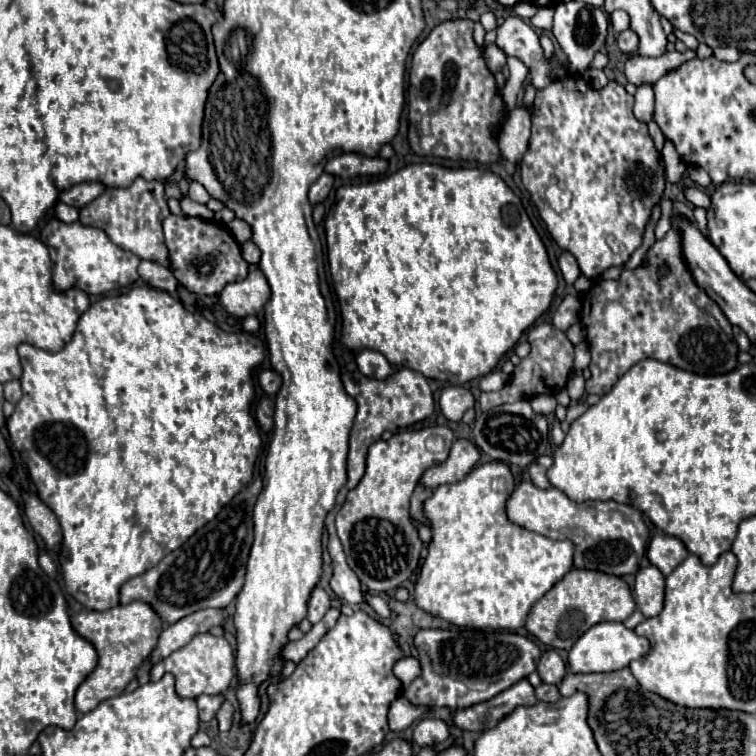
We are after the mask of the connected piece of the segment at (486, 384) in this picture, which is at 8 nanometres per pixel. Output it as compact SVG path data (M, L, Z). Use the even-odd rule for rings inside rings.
M495 370L495 372L491 372L491 374L481 378L479 388L483 392L495 392L495 390L501 390L505 386L505 382L507 382L507 374L501 372L501 370Z

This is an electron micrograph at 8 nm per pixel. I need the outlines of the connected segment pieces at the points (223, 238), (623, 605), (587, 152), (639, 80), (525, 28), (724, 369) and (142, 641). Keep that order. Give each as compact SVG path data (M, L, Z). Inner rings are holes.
M171 214L163 220L163 230L171 262L177 268L175 276L189 292L199 296L219 294L227 284L249 274L249 264L241 256L239 242L221 224L205 222L201 218L179 218Z
M571 568L561 582L557 582L539 602L535 602L525 630L551 648L569 650L591 626L599 622L625 622L633 610L635 602L627 582L611 574Z
M565 76L563 80L551 82L543 92L537 94L535 114L533 114L531 122L533 122L531 146L529 146L529 152L525 154L525 158L521 162L521 178L523 178L523 186L527 188L531 200L535 202L535 206L539 210L539 216L545 222L549 234L553 236L553 240L559 244L561 250L571 252L575 256L581 274L585 278L589 278L589 280L597 278L599 274L603 274L611 266L623 266L631 258L631 254L641 246L641 234L643 234L643 228L645 228L649 216L651 216L651 208L653 208L655 202L661 200L663 188L665 188L665 174L663 174L663 168L659 164L659 154L657 154L657 150L653 146L653 140L651 140L649 132L647 132L647 124L637 122L637 118L633 116L633 96L629 96L625 92L625 88L621 84L617 84L617 82L609 82L603 90L595 90L589 84L585 84L585 80L581 76ZM548 187L558 187L571 195L571 205L567 210L559 213L549 208L549 204L545 202L545 193Z
M687 50L685 54L675 52L665 52L663 56L657 58L645 58L645 56L629 56L629 60L625 62L625 76L627 82L635 84L635 86L643 86L643 84L655 84L667 70L683 64L685 60L691 60L695 56L695 52Z
M505 18L505 24L497 30L497 46L507 56L515 56L531 68L531 84L535 90L543 90L549 84L549 64L539 46L539 36L523 18Z
M669 230L665 238L657 240L645 254L643 264L637 270L623 268L621 278L615 280L603 280L595 284L585 296L583 296L583 314L581 322L587 330L587 344L591 350L591 378L585 382L587 394L603 396L611 390L611 386L637 362L645 358L655 358L659 362L671 364L675 368L701 374L701 376L715 376L715 374L729 374L737 366L737 354L739 348L733 342L731 336L723 332L719 322L699 308L695 300L689 294L689 288L693 286L691 274L681 258L681 236L677 230Z
M131 602L127 606L115 606L115 608L99 612L99 614L77 612L71 616L71 624L79 636L83 636L85 640L89 640L95 646L97 656L99 656L97 668L87 676L87 680L77 688L77 694L75 694L75 708L81 714L91 712L95 706L99 706L99 702L113 698L127 688L127 684L135 678L137 668L155 650L157 638L163 630L161 618L145 602ZM111 612L113 612L113 616L105 616Z

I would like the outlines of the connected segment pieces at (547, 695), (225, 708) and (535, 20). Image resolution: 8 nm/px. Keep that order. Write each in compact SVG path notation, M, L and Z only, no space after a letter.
M545 682L535 688L535 696L537 696L537 700L541 700L541 702L557 702L557 700L561 698L557 686L555 686L555 684L545 684Z
M225 700L217 712L217 720L219 720L219 730L229 730L231 722L233 722L233 704L229 704Z
M539 8L539 12L533 18L529 18L529 24L537 30L549 30L551 18L553 18L553 8Z

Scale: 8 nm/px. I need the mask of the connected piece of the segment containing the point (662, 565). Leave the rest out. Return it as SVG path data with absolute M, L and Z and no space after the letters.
M657 534L647 548L649 562L653 566L657 566L665 576L669 576L687 556L689 556L689 552L681 540L663 536L663 534Z

